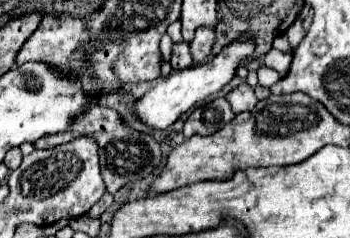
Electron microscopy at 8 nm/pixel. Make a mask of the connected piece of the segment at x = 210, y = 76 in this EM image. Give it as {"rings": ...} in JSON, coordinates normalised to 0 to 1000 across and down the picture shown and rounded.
{"rings":[[[689,155],[683,172],[671,172],[666,189],[649,189],[626,231],[603,239],[586,273],[557,273],[557,282],[540,282],[529,298],[506,298],[494,315],[483,315],[471,340],[449,349],[437,374],[426,374],[409,408],[397,408],[380,441],[380,475],[391,483],[391,500],[403,517],[414,517],[420,534],[443,542],[443,550],[466,550],[477,542],[483,525],[494,525],[523,475],[534,475],[557,433],[580,424],[586,408],[609,399],[609,391],[626,391],[666,324],[671,324],[671,298],[689,265],[700,265],[717,223],[723,223],[729,189],[706,164],[706,155]]]}

